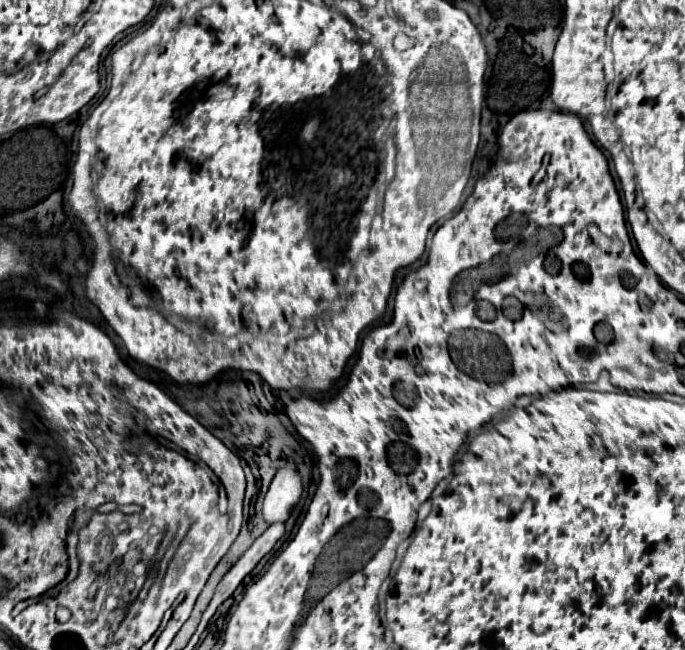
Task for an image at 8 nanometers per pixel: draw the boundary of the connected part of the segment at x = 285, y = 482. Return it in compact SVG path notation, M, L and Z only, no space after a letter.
M281 467L273 477L273 483L263 501L263 517L265 521L277 523L287 521L291 509L297 505L303 493L303 479L297 467Z

